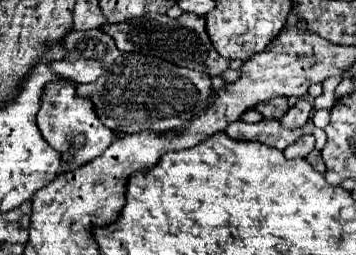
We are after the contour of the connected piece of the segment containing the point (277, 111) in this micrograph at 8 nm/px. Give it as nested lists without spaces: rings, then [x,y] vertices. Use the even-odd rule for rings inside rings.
[[[278,97],[270,103],[258,105],[258,111],[264,115],[264,119],[280,119],[288,109],[290,109],[290,105],[288,105],[286,97]]]

